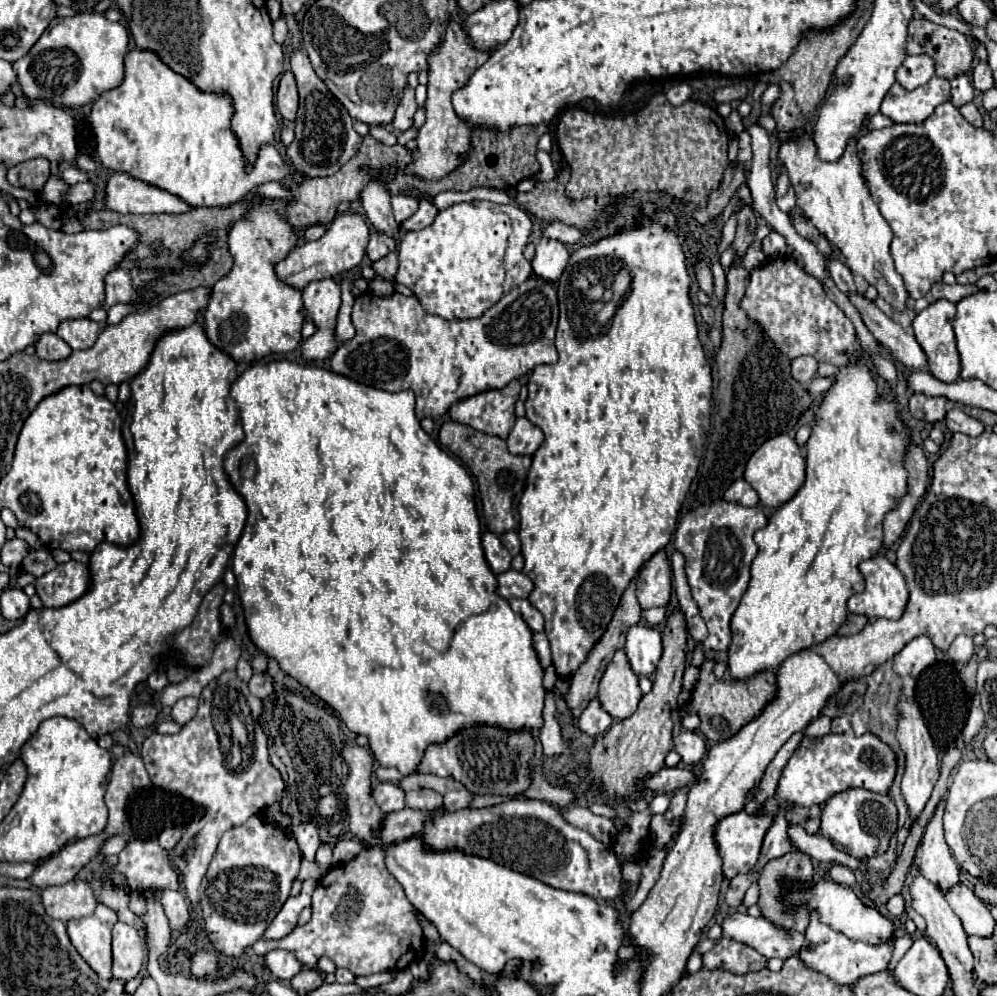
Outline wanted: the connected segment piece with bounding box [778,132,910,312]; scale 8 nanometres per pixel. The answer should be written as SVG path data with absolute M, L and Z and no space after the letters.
M810 132L794 142L784 142L778 152L778 160L790 176L790 182L796 190L796 206L802 210L808 222L812 222L818 232L822 232L830 244L840 252L844 264L852 274L862 276L870 286L878 290L878 296L884 298L896 312L906 310L910 300L902 276L894 270L894 260L890 256L892 228L878 210L878 204L872 200L866 182L862 180L860 160L856 156L856 140L850 142L842 160L826 164L818 160Z

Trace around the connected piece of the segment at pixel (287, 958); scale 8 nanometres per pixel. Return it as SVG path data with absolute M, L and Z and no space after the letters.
M282 948L270 950L266 954L266 966L280 980L292 980L304 968L302 962L290 950L282 950Z

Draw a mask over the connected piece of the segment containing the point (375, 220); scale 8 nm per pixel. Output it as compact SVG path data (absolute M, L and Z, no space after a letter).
M378 176L362 190L362 206L366 210L366 216L370 220L370 224L396 240L396 250L400 246L400 238L402 238L402 230L396 224L394 216L392 216L392 208L390 208L390 194L386 192L386 188L382 188L382 180L378 180Z

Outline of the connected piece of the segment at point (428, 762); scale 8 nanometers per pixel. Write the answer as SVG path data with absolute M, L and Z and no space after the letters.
M474 726L458 732L444 744L432 744L418 772L430 772L444 778L454 778L470 794L494 794L516 798L522 796L532 784L530 762L534 758L534 738L530 732L506 732L492 726Z

